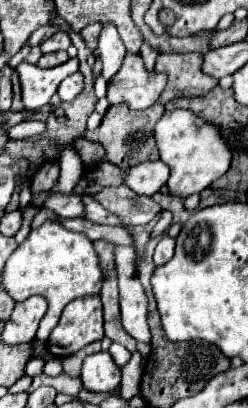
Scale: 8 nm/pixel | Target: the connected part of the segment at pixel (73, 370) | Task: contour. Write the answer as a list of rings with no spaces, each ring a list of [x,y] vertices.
[[[95,341],[91,345],[85,345],[83,349],[79,349],[79,353],[71,353],[67,357],[61,357],[61,365],[63,365],[63,371],[69,375],[69,377],[79,377],[81,375],[81,365],[83,365],[83,359],[91,353],[97,353],[101,351],[101,341]]]

